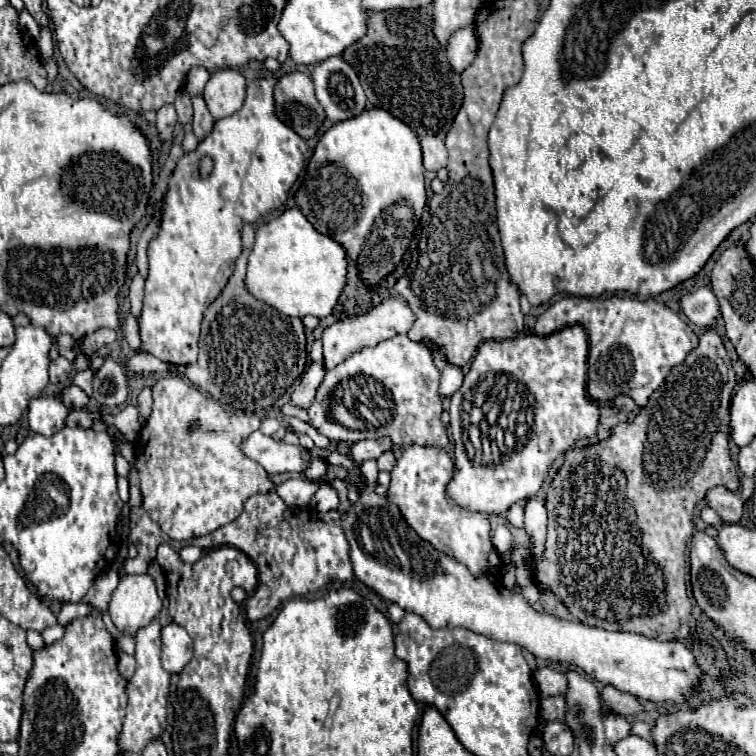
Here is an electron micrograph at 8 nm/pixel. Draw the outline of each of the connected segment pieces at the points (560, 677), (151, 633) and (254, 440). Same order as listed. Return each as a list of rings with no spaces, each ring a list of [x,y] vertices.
[[[538,667],[538,671],[534,671],[534,679],[536,679],[536,685],[538,685],[542,699],[552,695],[552,689],[560,689],[560,693],[568,691],[566,675],[560,671],[554,671],[550,667]]]
[[[152,621],[150,625],[136,631],[136,673],[128,683],[128,713],[124,719],[122,733],[118,737],[118,745],[122,751],[142,753],[144,745],[152,737],[160,737],[168,725],[166,705],[168,705],[168,691],[170,691],[170,673],[160,665],[160,623]]]
[[[252,431],[240,443],[240,449],[246,457],[260,463],[270,475],[272,473],[302,473],[306,465],[296,445],[288,445],[282,439],[268,437],[262,431]]]

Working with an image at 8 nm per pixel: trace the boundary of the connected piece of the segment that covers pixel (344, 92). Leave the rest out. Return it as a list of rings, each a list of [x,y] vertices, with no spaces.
[[[330,57],[314,67],[312,73],[316,99],[334,123],[352,119],[366,109],[364,89],[354,69],[342,57]]]

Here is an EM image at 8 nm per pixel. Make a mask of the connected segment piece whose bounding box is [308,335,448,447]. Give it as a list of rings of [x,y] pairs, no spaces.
[[[396,335],[388,341],[378,343],[376,347],[366,347],[354,353],[352,357],[348,357],[336,369],[326,373],[322,385],[318,387],[314,405],[308,411],[312,417],[312,425],[322,435],[326,435],[328,439],[350,441],[350,431],[346,427],[340,427],[340,423],[330,419],[330,415],[332,415],[332,399],[336,393],[336,385],[356,375],[362,375],[362,381],[366,381],[364,393],[370,399],[368,405],[374,417],[380,421],[382,425],[380,429],[384,431],[386,437],[392,439],[394,445],[414,445],[414,443],[424,445],[424,447],[446,447],[448,445],[448,431],[440,419],[442,415],[442,401],[438,393],[440,371],[434,365],[430,347],[408,339],[406,335]]]

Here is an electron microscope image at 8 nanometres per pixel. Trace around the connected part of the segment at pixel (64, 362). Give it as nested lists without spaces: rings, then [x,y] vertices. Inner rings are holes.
[[[58,357],[56,361],[50,363],[50,381],[52,383],[68,383],[72,373],[72,363],[66,357]]]

